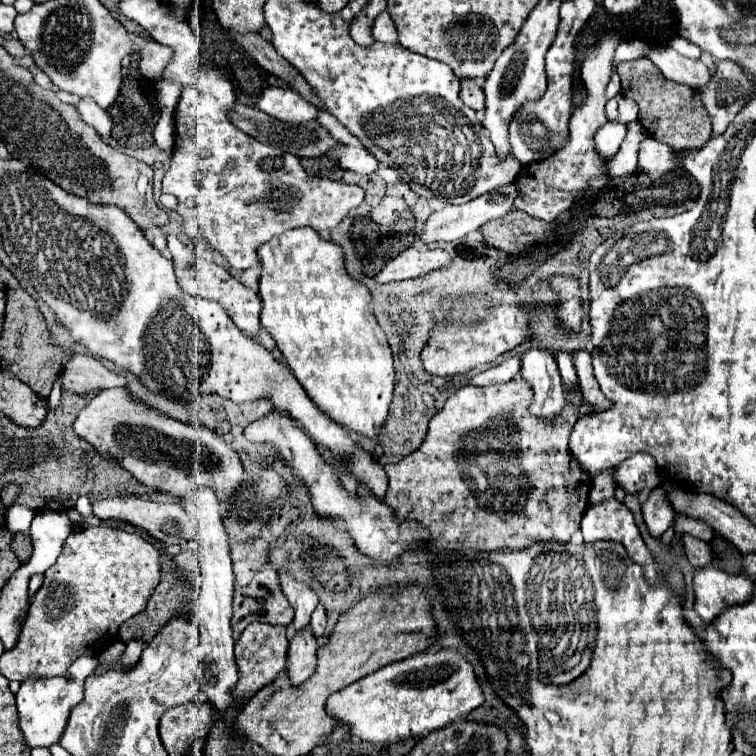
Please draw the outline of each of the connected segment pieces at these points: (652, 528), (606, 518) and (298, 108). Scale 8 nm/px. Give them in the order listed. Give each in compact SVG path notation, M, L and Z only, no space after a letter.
M662 482L660 488L654 488L650 492L650 498L642 504L642 516L644 516L644 522L648 526L648 532L654 536L654 538L660 538L672 524L676 512L672 510L672 506L666 502L666 490L674 486L670 482Z
M616 498L612 500L606 500L598 506L590 506L584 516L582 516L582 534L584 534L584 540L586 542L596 542L596 540L612 540L612 542L620 542L624 544L628 556L632 558L632 562L640 564L642 570L644 570L644 578L652 584L658 582L658 572L656 572L656 562L652 558L652 554L648 552L648 548L644 546L642 538L640 538L640 532L634 524L634 518L632 518L632 512L622 504L618 502Z
M268 86L262 92L262 98L258 100L258 108L282 122L308 122L316 120L318 110L308 104L298 92L292 88L280 88L280 86Z

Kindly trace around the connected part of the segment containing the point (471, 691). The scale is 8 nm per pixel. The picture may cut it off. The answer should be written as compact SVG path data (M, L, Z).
M426 650L382 666L352 682L326 700L326 712L340 726L348 726L352 740L378 746L426 736L466 716L484 702L472 666L454 650Z

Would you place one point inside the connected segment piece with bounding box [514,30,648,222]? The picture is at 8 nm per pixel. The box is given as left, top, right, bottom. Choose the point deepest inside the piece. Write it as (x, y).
(547, 188)

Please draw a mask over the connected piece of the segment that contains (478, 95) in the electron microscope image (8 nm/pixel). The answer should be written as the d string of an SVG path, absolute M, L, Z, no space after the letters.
M462 78L460 84L462 84L462 90L460 90L462 102L472 110L482 110L484 108L484 94L482 94L482 88L478 86L478 82L474 78Z

